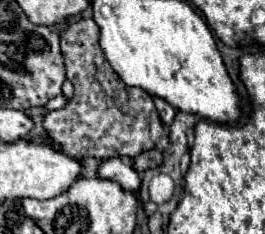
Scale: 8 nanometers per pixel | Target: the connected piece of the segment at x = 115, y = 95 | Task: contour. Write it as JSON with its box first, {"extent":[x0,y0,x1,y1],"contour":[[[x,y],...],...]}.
{"extent":[43,18,163,158],"contour":[[[93,18],[71,22],[61,36],[61,52],[67,80],[75,88],[75,96],[65,108],[45,114],[43,128],[51,140],[71,158],[133,158],[155,148],[163,136],[163,124],[155,110],[153,98],[141,88],[129,88],[117,78],[99,48],[99,28]]]}

